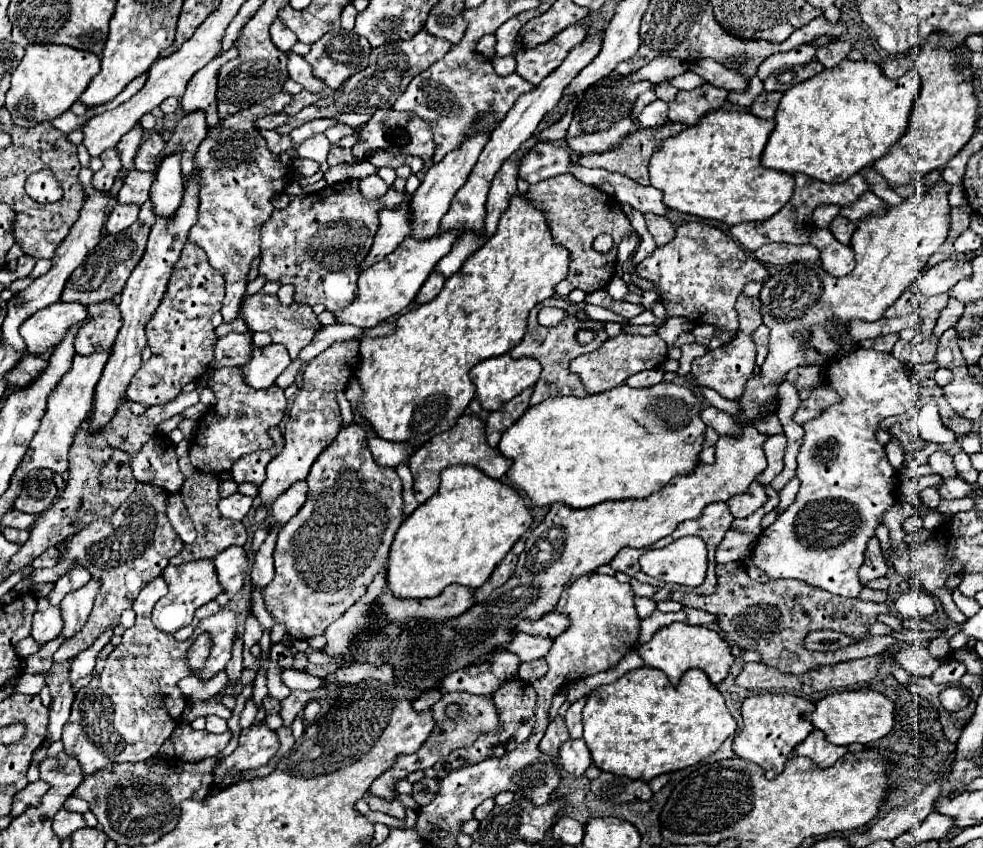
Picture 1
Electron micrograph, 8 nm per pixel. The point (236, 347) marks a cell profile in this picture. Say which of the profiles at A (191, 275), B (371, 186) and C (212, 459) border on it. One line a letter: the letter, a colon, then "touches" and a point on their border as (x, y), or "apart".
A: touches (213, 353)
B: apart
C: touches (224, 367)

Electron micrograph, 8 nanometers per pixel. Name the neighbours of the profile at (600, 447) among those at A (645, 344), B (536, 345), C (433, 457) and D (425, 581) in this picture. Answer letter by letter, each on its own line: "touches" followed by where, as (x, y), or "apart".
A: touches (607, 391)
B: touches (560, 396)
C: touches (506, 456)
D: touches (518, 490)

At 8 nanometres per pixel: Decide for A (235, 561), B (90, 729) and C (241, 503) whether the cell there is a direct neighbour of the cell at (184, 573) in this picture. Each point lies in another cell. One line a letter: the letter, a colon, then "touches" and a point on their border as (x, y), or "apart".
A: touches (217, 575)
B: touches (155, 605)
C: apart

